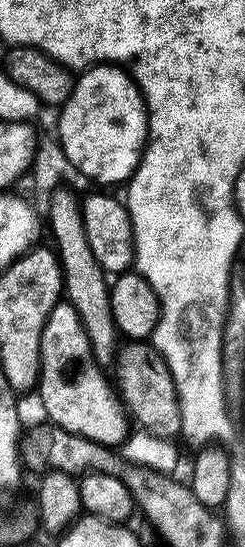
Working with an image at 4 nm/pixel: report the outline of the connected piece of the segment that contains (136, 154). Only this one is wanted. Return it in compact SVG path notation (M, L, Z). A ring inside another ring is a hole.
M103 63L87 68L83 77L79 76L74 83L72 95L61 106L58 117L58 131L56 137L61 142L64 155L82 174L83 178L99 181L99 186L118 185L129 182L134 176L139 161L142 160L142 151L148 140L148 114L146 102L142 100L142 90L134 78L125 68L113 63Z

